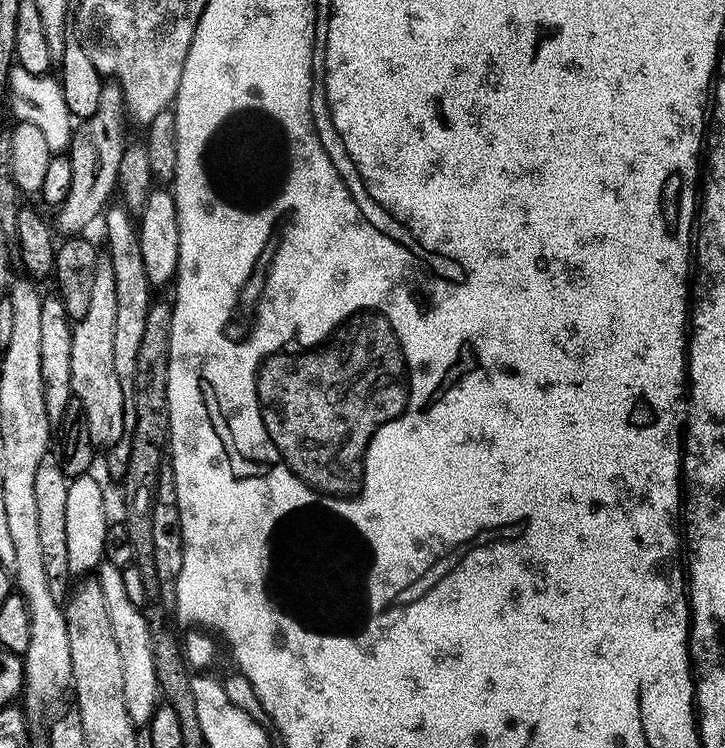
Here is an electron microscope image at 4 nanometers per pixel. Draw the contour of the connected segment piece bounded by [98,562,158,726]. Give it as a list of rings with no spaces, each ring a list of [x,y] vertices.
[[[108,562],[101,563],[98,579],[102,586],[102,594],[106,598],[106,614],[110,614],[110,630],[114,630],[114,642],[118,642],[118,654],[122,658],[122,690],[126,698],[126,710],[133,724],[144,726],[154,714],[158,703],[150,630],[143,611],[126,596],[123,574],[119,567],[115,568]]]

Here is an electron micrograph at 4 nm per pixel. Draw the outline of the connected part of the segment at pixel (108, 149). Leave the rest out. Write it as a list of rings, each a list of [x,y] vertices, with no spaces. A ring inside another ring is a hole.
[[[115,82],[105,83],[102,98],[98,101],[98,110],[94,110],[90,118],[79,121],[72,134],[70,190],[55,209],[56,224],[64,234],[83,233],[83,228],[90,227],[95,220],[97,223],[98,217],[109,207],[108,199],[117,191],[118,166],[126,147],[124,124],[126,125],[126,109],[120,86]]]

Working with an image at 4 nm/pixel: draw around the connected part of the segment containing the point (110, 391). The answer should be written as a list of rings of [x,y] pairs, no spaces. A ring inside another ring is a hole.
[[[107,254],[98,258],[98,266],[94,270],[94,286],[90,290],[90,306],[83,318],[75,321],[72,329],[72,395],[82,402],[86,410],[86,422],[90,426],[90,438],[97,449],[107,450],[126,436],[124,419],[124,401],[122,386],[118,386],[118,374],[114,370],[114,317],[118,307],[118,294],[114,290],[114,266],[110,264]]]

